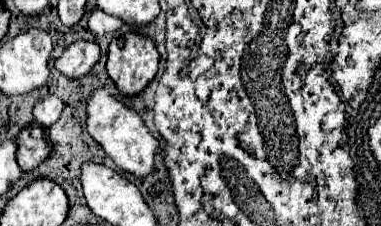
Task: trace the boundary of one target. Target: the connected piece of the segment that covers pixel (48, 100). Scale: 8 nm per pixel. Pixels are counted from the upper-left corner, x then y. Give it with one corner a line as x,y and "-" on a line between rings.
46,95
44,99
38,101
38,105
34,107
34,121
40,123
44,129
48,129
50,125
54,125
60,117
64,109
64,103
60,97
56,95

